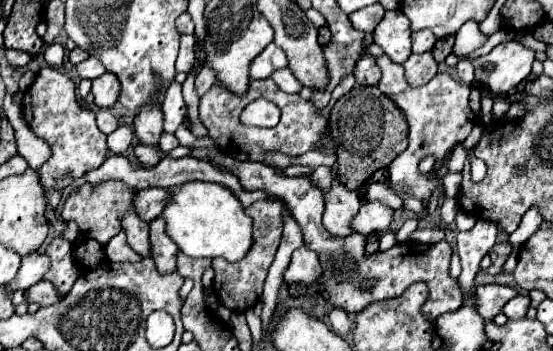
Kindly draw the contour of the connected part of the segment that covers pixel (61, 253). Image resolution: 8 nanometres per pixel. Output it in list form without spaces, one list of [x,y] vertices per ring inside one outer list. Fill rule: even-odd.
[[[56,237],[46,247],[44,253],[50,257],[50,269],[48,269],[48,273],[44,273],[42,279],[50,281],[58,289],[60,299],[64,299],[68,295],[68,291],[72,289],[74,281],[82,275],[82,271],[78,269],[76,261],[72,257],[72,243],[66,241],[64,237]]]

